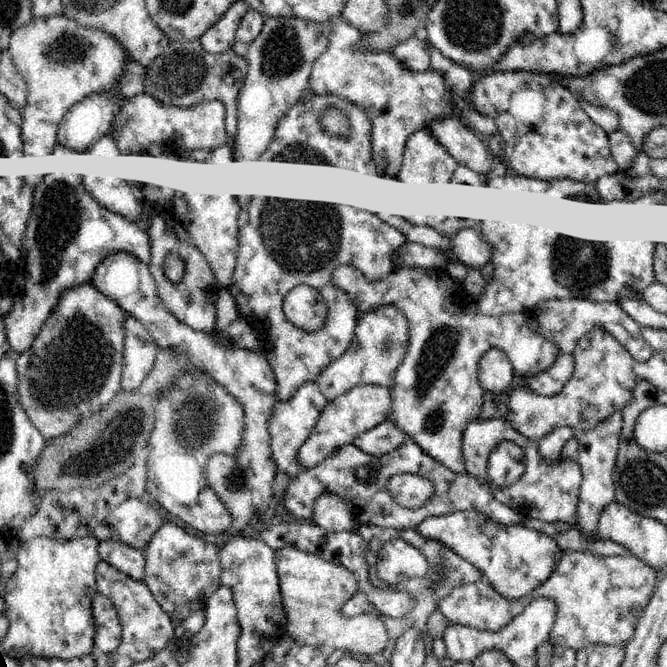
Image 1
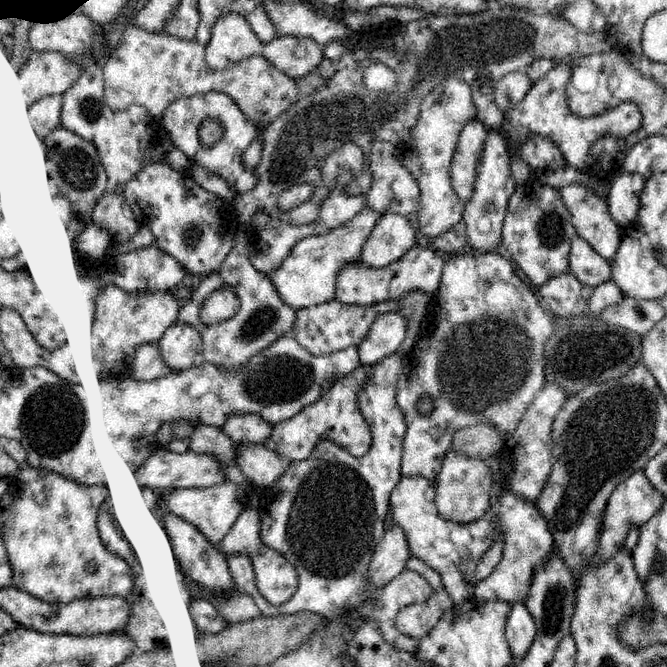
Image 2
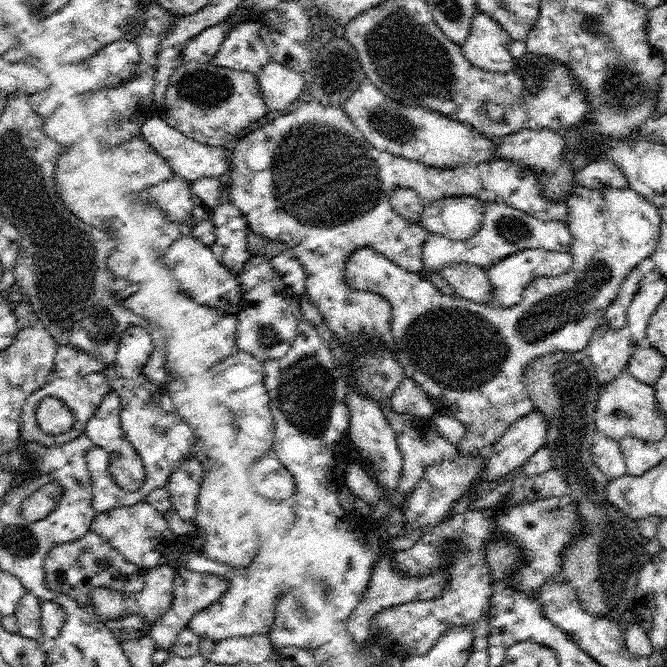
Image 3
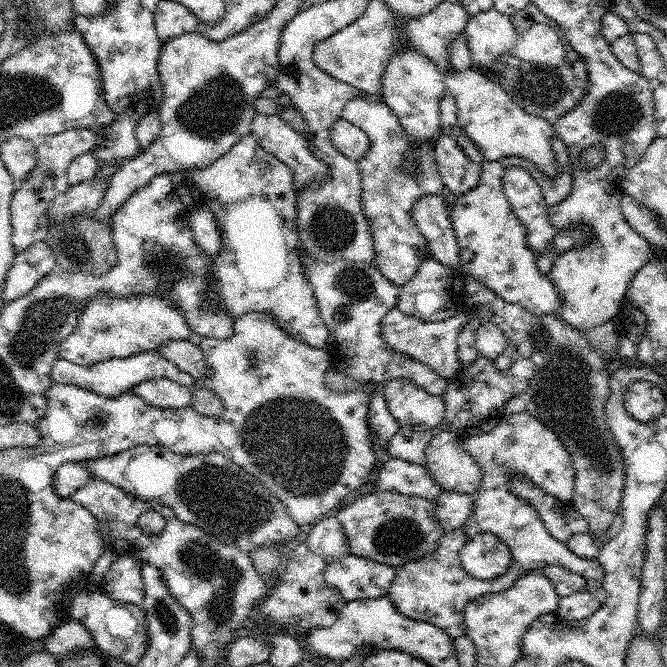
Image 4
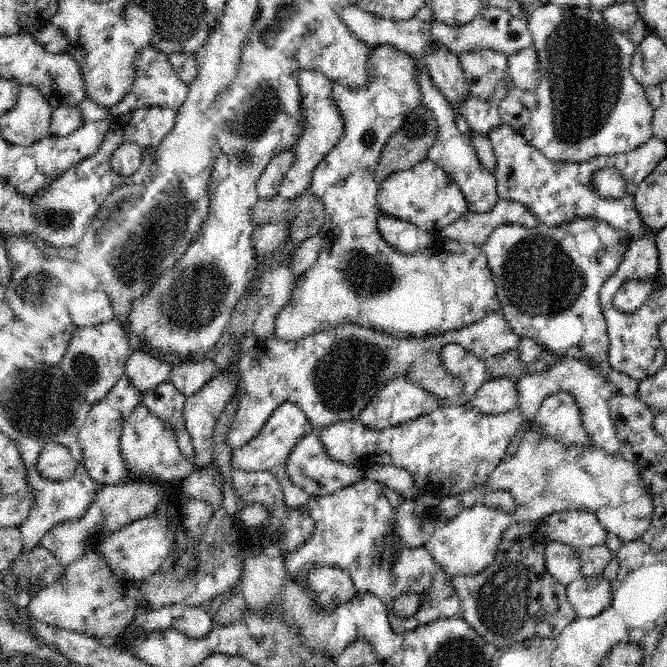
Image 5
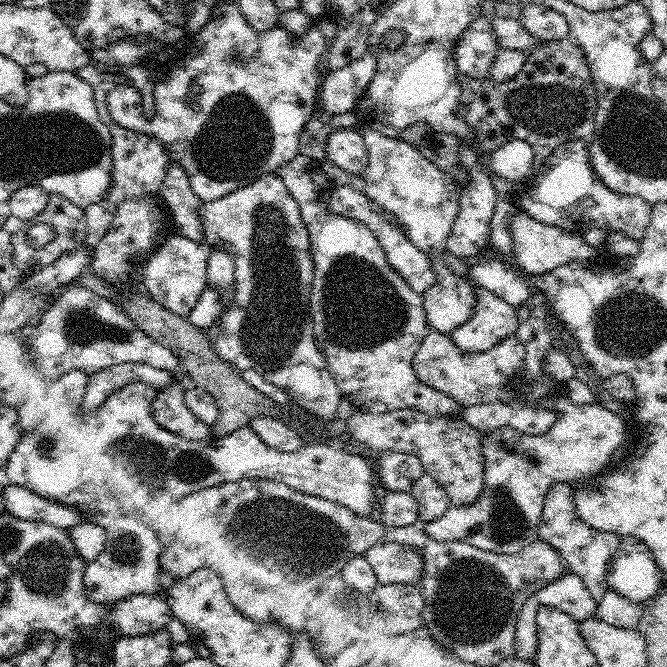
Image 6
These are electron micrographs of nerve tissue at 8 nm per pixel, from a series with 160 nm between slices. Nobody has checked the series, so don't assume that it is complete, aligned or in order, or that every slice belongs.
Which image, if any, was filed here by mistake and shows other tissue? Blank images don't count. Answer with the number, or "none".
none

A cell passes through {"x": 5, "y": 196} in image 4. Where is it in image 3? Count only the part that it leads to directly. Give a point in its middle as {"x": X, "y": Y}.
{"x": 639, "y": 455}

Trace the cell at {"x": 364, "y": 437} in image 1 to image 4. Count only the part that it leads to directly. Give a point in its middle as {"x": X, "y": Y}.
{"x": 437, "y": 294}

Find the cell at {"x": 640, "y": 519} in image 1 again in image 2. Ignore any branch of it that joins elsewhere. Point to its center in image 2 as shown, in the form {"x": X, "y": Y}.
{"x": 124, "y": 141}

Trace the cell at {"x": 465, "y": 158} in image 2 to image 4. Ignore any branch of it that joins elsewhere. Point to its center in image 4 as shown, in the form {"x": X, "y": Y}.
{"x": 453, "y": 469}

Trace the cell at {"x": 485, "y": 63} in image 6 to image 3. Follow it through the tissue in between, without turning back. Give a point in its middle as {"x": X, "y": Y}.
{"x": 245, "y": 609}

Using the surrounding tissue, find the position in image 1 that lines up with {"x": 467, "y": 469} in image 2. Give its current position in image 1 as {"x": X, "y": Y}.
{"x": 181, "y": 315}

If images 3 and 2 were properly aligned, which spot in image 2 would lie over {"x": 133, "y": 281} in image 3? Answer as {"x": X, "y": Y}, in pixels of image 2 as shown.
{"x": 364, "y": 178}

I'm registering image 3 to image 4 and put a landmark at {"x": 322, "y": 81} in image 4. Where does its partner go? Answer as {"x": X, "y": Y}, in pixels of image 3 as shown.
{"x": 314, "y": 543}

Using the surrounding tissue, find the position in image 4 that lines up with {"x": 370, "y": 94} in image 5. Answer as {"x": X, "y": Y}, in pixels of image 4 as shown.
{"x": 62, "y": 308}

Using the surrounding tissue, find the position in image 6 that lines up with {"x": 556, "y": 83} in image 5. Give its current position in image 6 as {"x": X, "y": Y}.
{"x": 43, "y": 168}

